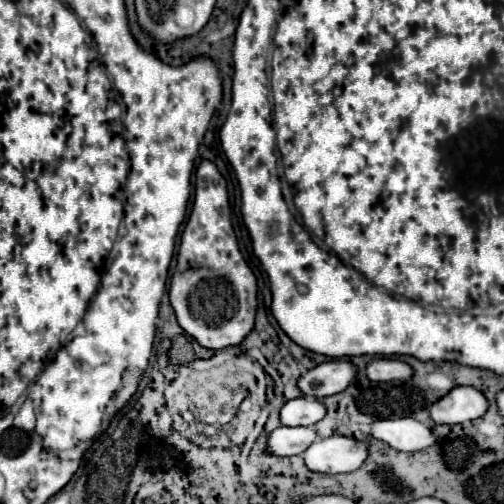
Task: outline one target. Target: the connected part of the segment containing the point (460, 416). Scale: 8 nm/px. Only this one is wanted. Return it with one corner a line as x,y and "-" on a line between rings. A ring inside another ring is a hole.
458,386
440,398
430,414
436,424
458,424
484,416
488,410
486,396
474,386

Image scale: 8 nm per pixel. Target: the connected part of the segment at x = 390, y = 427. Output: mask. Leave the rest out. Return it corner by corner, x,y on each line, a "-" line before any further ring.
414,418
378,420
374,422
370,434
402,452
418,452
440,442
440,438
428,424

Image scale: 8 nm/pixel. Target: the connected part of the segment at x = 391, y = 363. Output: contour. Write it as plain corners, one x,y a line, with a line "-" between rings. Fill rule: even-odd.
376,358
368,364
366,374
374,382
388,382
388,380
410,380
414,376
414,370
402,360

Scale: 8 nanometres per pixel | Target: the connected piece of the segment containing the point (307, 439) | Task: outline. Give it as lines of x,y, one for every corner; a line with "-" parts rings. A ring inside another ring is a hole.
280,426
268,438
268,450
278,456
296,456
302,454
318,438
314,428
290,428

